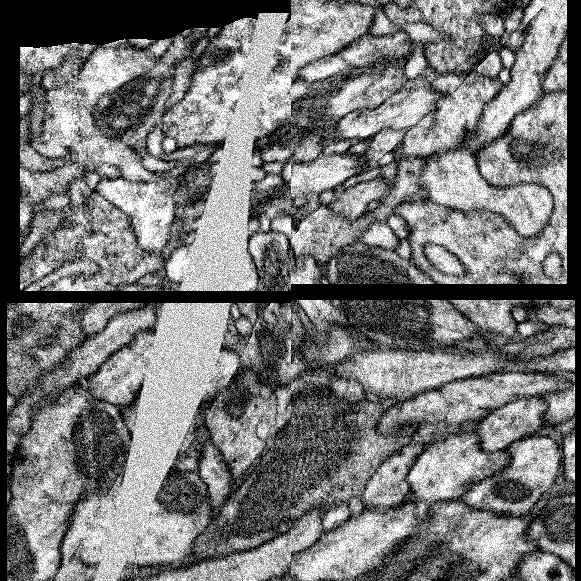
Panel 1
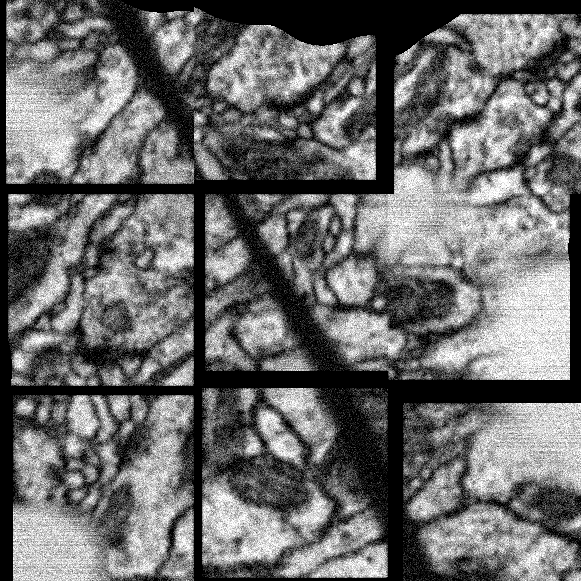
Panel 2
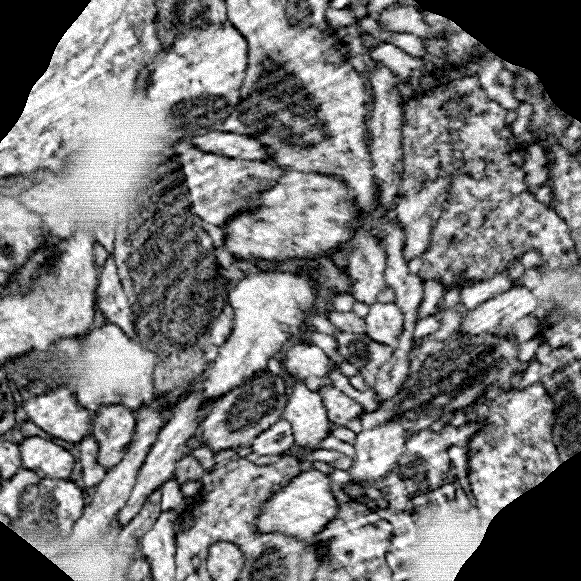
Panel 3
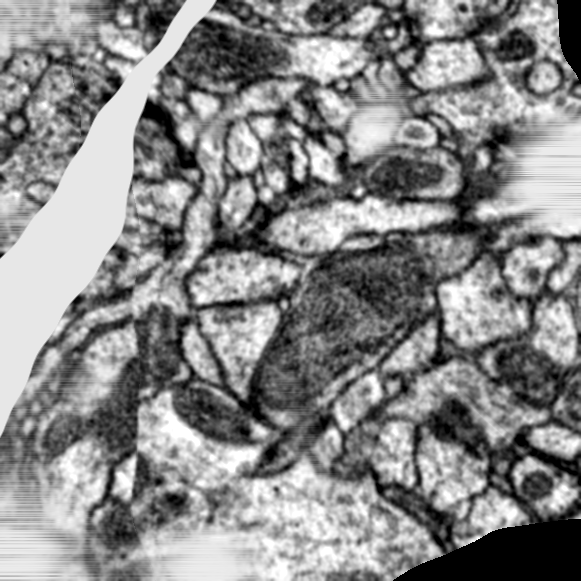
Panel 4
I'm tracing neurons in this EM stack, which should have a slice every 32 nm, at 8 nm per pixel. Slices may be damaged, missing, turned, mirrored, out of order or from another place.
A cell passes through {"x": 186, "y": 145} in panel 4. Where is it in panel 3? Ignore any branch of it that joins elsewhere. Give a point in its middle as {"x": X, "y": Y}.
{"x": 433, "y": 290}

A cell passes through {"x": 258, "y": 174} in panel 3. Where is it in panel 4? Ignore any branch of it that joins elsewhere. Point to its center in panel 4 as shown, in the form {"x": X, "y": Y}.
{"x": 243, "y": 335}

